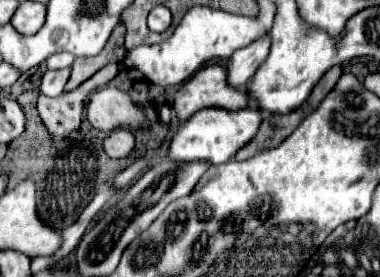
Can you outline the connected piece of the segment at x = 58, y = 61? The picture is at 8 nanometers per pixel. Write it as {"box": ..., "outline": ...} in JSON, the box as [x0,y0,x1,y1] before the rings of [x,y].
{"box":[47,53,75,69],"outline":[[[55,53],[53,57],[47,59],[47,69],[65,69],[71,67],[75,57],[71,53]]]}

